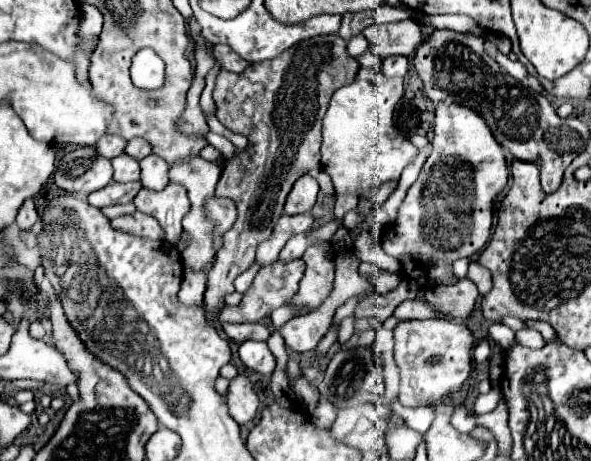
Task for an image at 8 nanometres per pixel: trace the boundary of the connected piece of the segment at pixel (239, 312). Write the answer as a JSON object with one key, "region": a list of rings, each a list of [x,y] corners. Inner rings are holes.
{"region":[[[293,259],[293,261],[275,261],[273,265],[265,265],[259,269],[259,273],[255,275],[251,287],[243,293],[243,299],[237,307],[223,307],[217,315],[217,319],[221,323],[253,323],[253,321],[261,321],[263,317],[267,317],[273,309],[281,307],[283,303],[291,301],[291,297],[297,293],[299,289],[299,281],[303,277],[305,271],[305,263],[303,259]]]}

